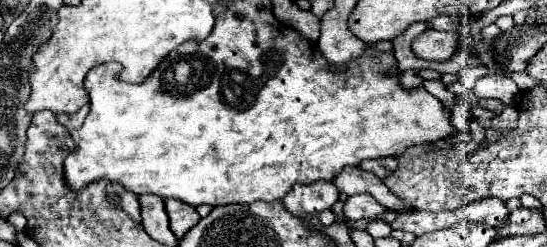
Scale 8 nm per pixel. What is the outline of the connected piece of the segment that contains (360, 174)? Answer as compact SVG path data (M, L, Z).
M358 167L340 171L338 177L334 177L334 183L346 195L372 193L376 197L376 201L380 205L384 205L386 209L390 209L390 211L402 211L404 209L404 203L396 195L392 195L390 189L376 175L370 175Z

